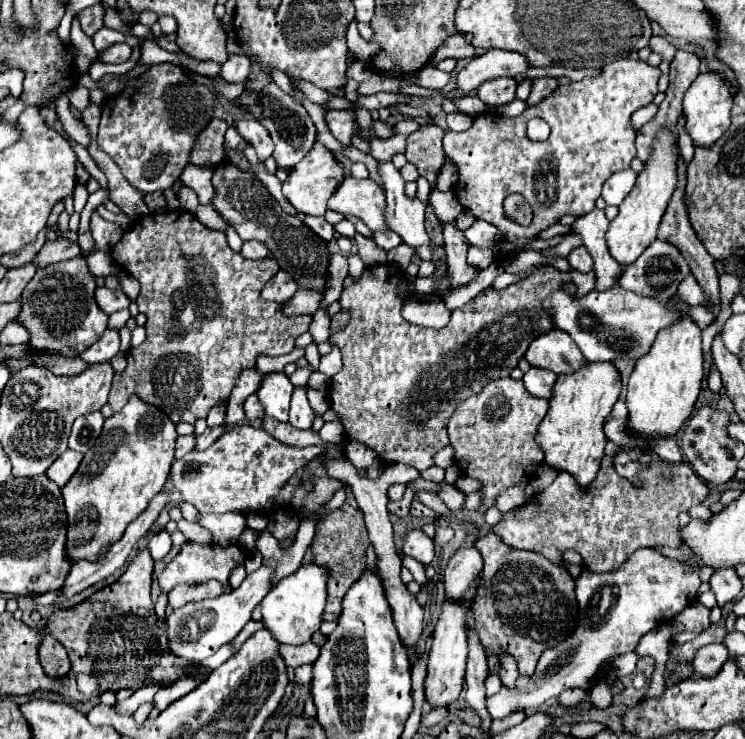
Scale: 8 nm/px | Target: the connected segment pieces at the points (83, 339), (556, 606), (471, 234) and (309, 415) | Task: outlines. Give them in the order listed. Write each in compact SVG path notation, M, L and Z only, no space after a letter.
M83 256L57 262L39 270L21 294L21 312L17 320L29 330L31 350L49 350L63 356L79 356L97 342L107 328L109 316L95 302L95 278Z
M493 532L477 540L477 550L483 556L481 588L475 602L475 624L481 644L499 660L509 654L515 658L519 674L531 676L541 654L579 626L579 604L575 598L575 580L567 568L551 564L541 554L513 550L495 538Z
M475 220L471 228L465 230L465 236L467 236L467 242L477 248L491 248L499 240L503 240L503 234L499 232L499 228L485 220Z
M295 386L293 396L291 396L291 412L289 412L289 422L295 428L311 428L311 422L315 418L313 408L309 406L307 400L307 386Z

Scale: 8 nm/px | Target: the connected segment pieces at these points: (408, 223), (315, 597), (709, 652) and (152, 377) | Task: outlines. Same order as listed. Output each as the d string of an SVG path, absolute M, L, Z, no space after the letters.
M379 162L377 164L377 172L383 180L383 188L387 194L387 210L385 210L385 218L389 222L389 228L393 232L397 232L405 244L415 246L417 254L421 256L421 260L431 260L431 248L429 248L429 236L425 234L425 226L423 226L423 212L430 204L429 200L421 202L417 198L409 198L405 196L405 182L399 176L399 170L393 166L393 162Z
M311 562L303 564L293 574L281 578L269 594L261 600L261 612L263 612L263 626L269 628L269 632L281 642L281 644L305 644L311 640L311 634L319 630L321 614L325 608L327 598L327 580L329 572L327 568Z
M707 644L697 652L697 656L693 660L693 668L699 676L713 678L719 674L719 670L727 662L727 658L729 658L729 652L723 644Z
M167 210L167 212L157 212L157 214L149 214L141 220L137 220L133 224L131 230L125 232L125 236L113 246L113 260L123 266L133 278L139 280L141 284L141 292L139 292L139 298L137 298L137 304L139 304L139 312L147 314L147 324L145 324L145 330L147 330L147 340L137 346L137 348L131 348L127 352L127 368L125 372L117 374L113 378L113 388L111 388L111 394L109 394L109 406L113 408L113 412L119 412L125 402L129 400L131 394L137 394L139 398L143 398L145 402L149 404L155 404L157 408L161 408L175 424L179 422L195 422L197 418L205 418L209 408L213 404L217 404L219 400L225 400L229 398L231 394L231 388L235 384L235 378L237 374L243 370L243 368L253 368L255 366L255 358L259 354L269 354L269 356L281 356L281 354L289 354L293 348L295 348L295 338L303 332L309 330L309 324L311 324L311 316L285 316L279 312L279 304L277 302L267 302L259 296L261 292L261 286L265 286L265 282L269 282L269 278L273 274L277 274L279 266L277 266L277 260L275 258L261 258L261 260L247 260L247 258L241 258L241 254L233 252L229 242L227 242L227 236L217 232L217 230L209 230L207 226L203 226L191 212L183 212L183 210Z

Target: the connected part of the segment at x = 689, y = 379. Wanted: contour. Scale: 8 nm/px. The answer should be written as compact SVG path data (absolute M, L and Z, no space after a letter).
M683 316L675 324L657 332L651 350L635 362L627 384L629 426L637 434L675 434L685 418L691 414L703 378L703 330L691 316Z

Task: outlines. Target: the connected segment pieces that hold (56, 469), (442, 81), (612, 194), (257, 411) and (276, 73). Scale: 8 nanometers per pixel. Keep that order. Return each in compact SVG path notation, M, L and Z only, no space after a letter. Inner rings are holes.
M67 448L67 450L47 468L45 474L47 474L59 488L63 488L63 486L71 480L71 476L77 472L81 460L83 460L83 454L81 454L81 452L75 452L75 450L71 450L71 448Z
M425 66L421 72L419 72L419 84L425 86L425 88L435 88L435 90L441 90L447 86L451 74L449 72L441 72L439 68L429 68Z
M623 170L623 172L613 174L613 176L605 182L605 186L603 186L603 192L601 192L603 200L605 200L607 204L619 206L619 204L625 200L625 196L633 190L635 178L637 178L637 174L635 174L633 170Z
M251 394L251 396L243 402L243 410L245 410L245 418L247 418L247 420L261 418L261 414L265 414L265 412L263 412L263 406L259 404L259 400L257 400L255 394Z
M267 68L271 72L272 80L284 91L292 97L291 82L284 72L275 68Z

